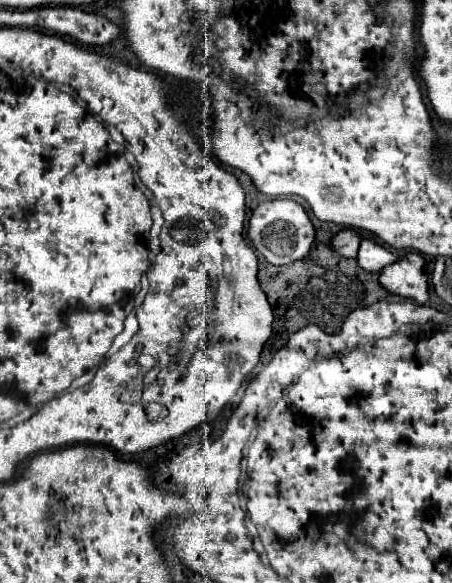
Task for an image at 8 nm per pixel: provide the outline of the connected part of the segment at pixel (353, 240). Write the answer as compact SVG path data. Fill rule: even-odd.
M342 229L334 239L332 239L332 245L334 249L344 255L344 257L356 257L358 253L358 245L360 245L360 233L358 231L352 231L352 229Z

